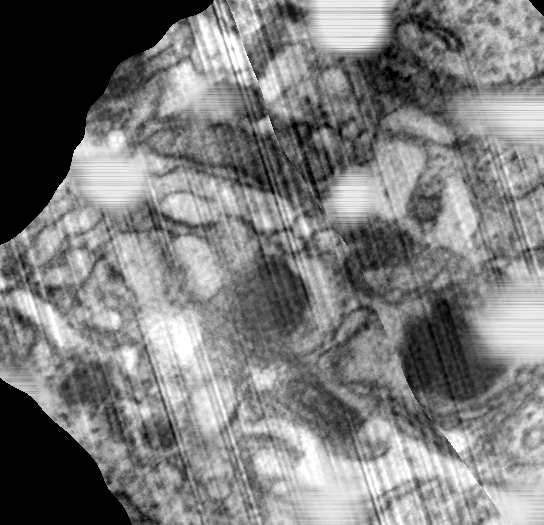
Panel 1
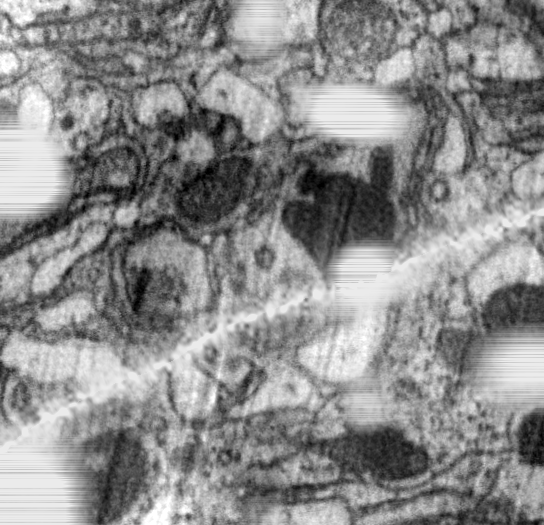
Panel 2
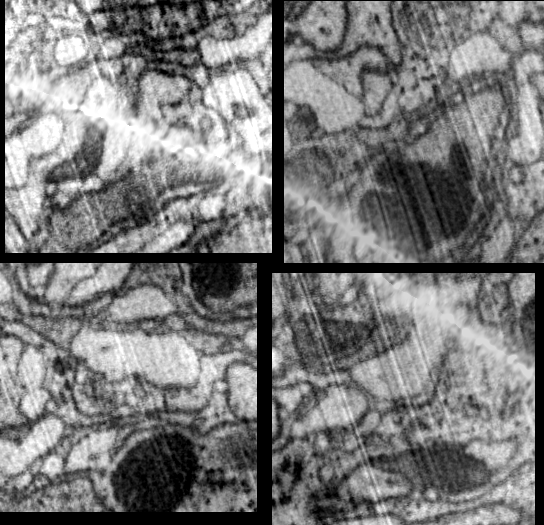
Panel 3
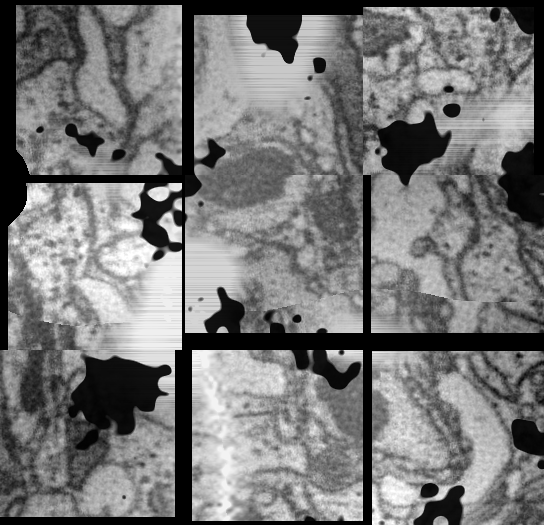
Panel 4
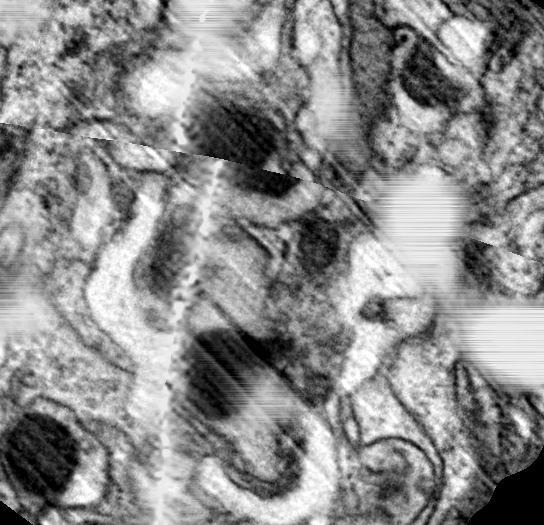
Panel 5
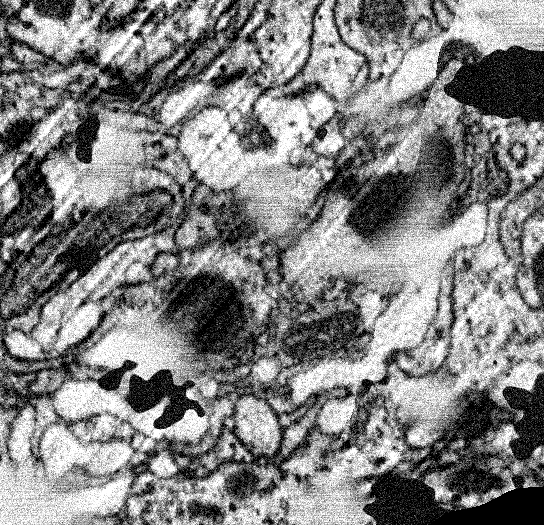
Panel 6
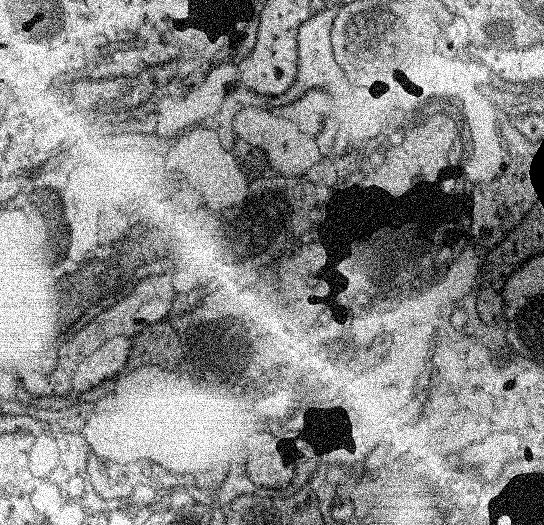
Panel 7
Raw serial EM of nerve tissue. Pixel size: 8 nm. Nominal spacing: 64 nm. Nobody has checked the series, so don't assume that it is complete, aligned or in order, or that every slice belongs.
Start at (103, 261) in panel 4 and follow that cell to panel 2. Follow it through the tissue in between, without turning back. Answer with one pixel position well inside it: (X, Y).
(195, 394)

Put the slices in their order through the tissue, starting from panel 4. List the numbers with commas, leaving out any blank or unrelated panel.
4, 5, 6, 1, 7, 3, 2

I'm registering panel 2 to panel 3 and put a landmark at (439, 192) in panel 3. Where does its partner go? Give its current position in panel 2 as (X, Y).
(362, 206)

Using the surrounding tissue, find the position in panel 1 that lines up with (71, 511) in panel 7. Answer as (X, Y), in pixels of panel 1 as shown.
(56, 271)

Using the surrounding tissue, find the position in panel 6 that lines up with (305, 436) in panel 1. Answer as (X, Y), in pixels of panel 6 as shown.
(333, 365)

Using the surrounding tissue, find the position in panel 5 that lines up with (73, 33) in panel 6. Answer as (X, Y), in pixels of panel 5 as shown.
(531, 225)

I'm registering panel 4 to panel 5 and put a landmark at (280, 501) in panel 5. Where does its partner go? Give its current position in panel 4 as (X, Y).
(469, 478)

